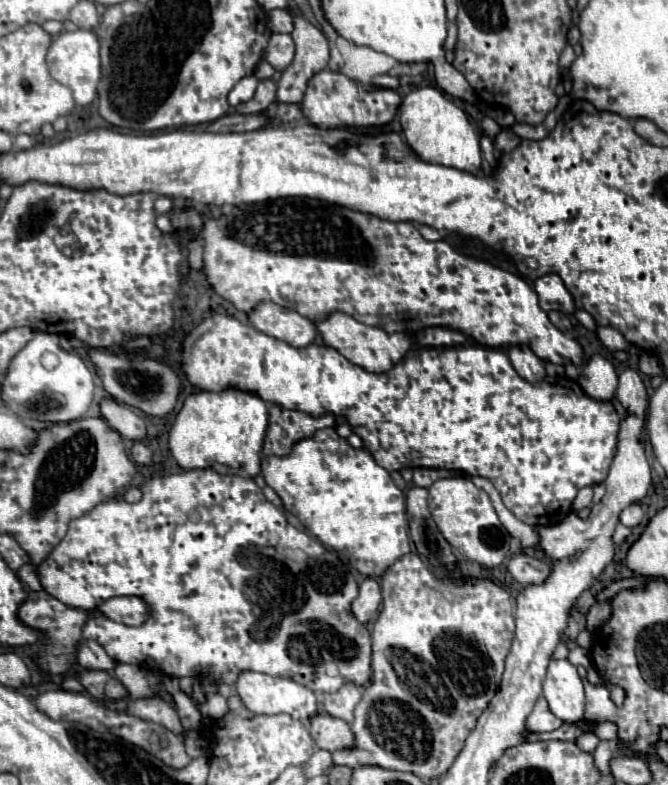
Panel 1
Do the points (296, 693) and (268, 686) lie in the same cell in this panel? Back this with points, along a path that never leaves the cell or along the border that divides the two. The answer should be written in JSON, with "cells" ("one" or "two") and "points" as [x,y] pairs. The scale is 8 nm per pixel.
{"cells":"one","points":[[277,694]]}

